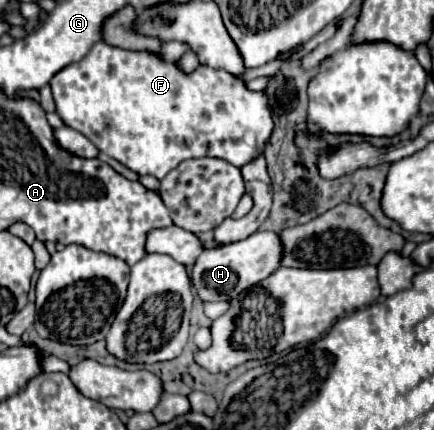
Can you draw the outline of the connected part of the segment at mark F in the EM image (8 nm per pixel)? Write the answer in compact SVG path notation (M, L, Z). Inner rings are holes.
M97 42L83 60L59 70L49 84L57 114L69 128L85 134L101 152L119 160L139 176L151 174L159 180L183 160L201 156L223 158L243 168L265 152L275 128L269 94L265 90L249 90L239 76L209 66L197 66L197 70L185 74L175 62L165 62L159 54L123 50L105 42Z

